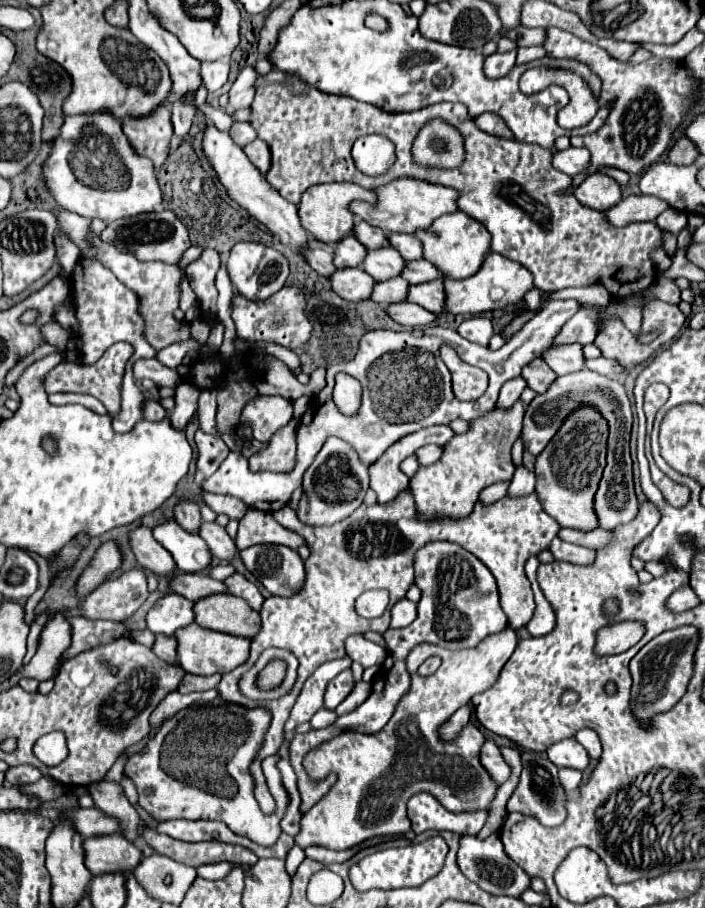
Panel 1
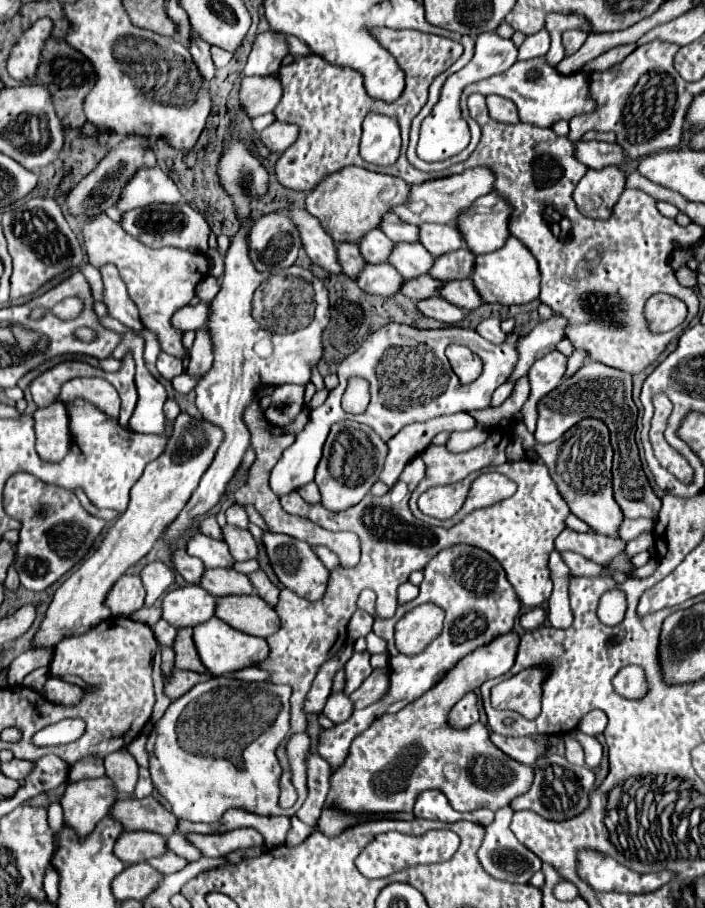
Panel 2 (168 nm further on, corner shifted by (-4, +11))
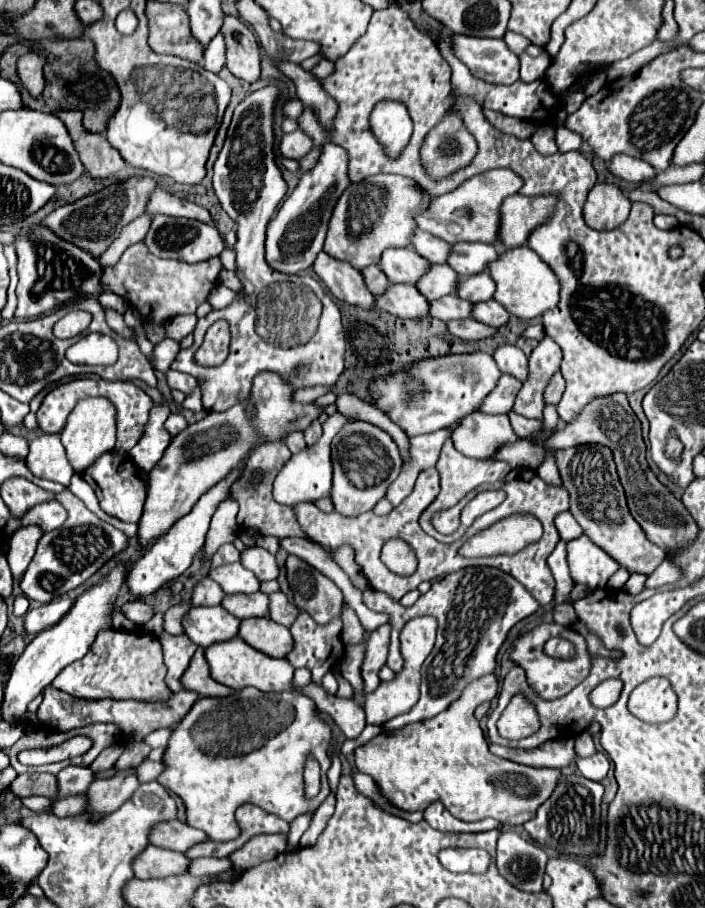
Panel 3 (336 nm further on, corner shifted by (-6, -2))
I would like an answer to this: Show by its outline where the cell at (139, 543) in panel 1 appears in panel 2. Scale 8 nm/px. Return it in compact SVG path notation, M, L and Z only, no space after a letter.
M175 549L171 553L171 561L175 565L175 571L187 581L187 583L199 583L199 577L203 573L203 563L197 557L187 555L185 549Z

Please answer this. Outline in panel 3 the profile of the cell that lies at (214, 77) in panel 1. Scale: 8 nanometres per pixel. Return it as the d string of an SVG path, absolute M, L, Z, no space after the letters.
M219 32L205 48L205 58L203 58L203 66L205 70L211 70L211 72L219 72L225 64L225 40L223 40L223 34Z

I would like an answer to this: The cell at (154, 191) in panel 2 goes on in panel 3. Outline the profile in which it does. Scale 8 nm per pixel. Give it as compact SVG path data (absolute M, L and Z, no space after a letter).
M155 188L155 192L151 194L147 212L149 214L161 212L161 214L175 216L175 218L193 218L193 220L199 220L199 222L205 222L205 224L213 222L209 210L205 210L205 208L201 208L201 206L189 202L189 200L171 196L169 192L163 192L161 188Z

